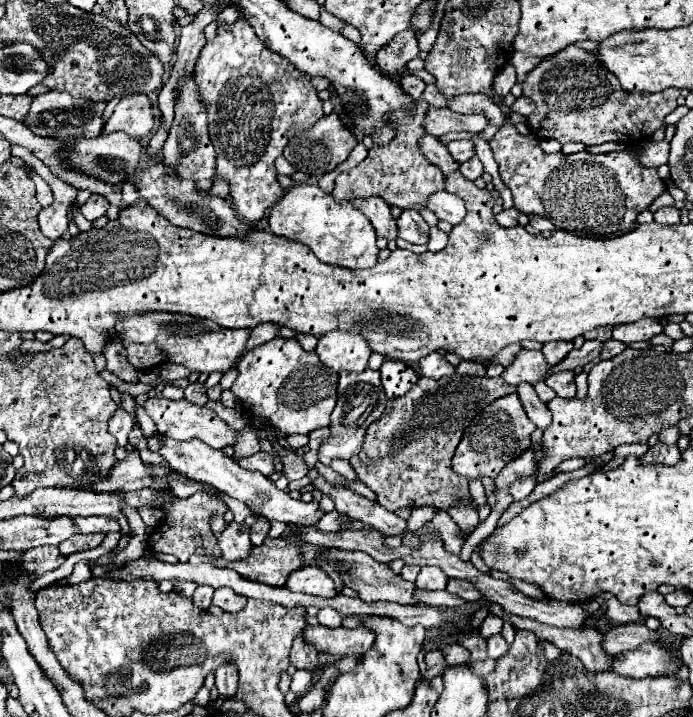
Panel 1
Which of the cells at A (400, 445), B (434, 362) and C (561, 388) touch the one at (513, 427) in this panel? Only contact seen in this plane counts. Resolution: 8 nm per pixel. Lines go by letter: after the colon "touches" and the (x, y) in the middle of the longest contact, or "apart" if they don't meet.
A: touches (466, 427)
B: apart
C: apart

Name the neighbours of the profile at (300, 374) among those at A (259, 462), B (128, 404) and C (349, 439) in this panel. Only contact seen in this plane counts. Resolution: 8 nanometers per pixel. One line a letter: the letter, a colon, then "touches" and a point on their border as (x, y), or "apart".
A: apart
B: apart
C: touches (336, 399)

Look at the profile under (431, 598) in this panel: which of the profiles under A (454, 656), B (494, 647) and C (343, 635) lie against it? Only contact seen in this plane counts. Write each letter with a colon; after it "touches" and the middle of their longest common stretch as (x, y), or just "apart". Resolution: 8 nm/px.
A: apart
B: apart
C: apart

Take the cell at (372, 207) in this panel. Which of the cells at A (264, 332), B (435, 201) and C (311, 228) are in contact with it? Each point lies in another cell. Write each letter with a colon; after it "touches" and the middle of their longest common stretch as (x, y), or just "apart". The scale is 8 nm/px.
A: apart
B: apart
C: touches (365, 217)

